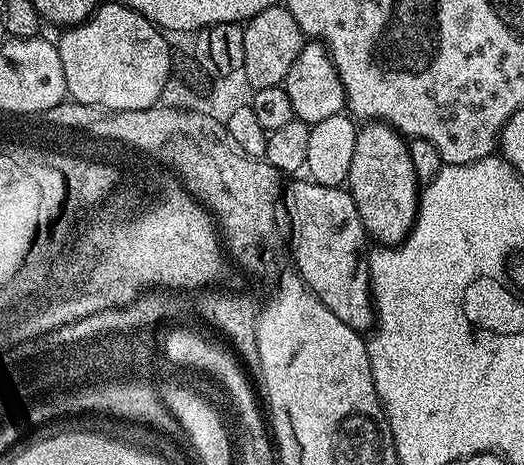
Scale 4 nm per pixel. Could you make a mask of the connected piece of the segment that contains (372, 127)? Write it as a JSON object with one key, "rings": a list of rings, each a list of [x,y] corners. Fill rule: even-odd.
{"rings":[[[366,123],[359,128],[348,188],[360,211],[362,226],[373,240],[378,240],[375,242],[399,245],[406,240],[418,218],[420,182],[412,167],[407,138],[397,129],[381,123]]]}

